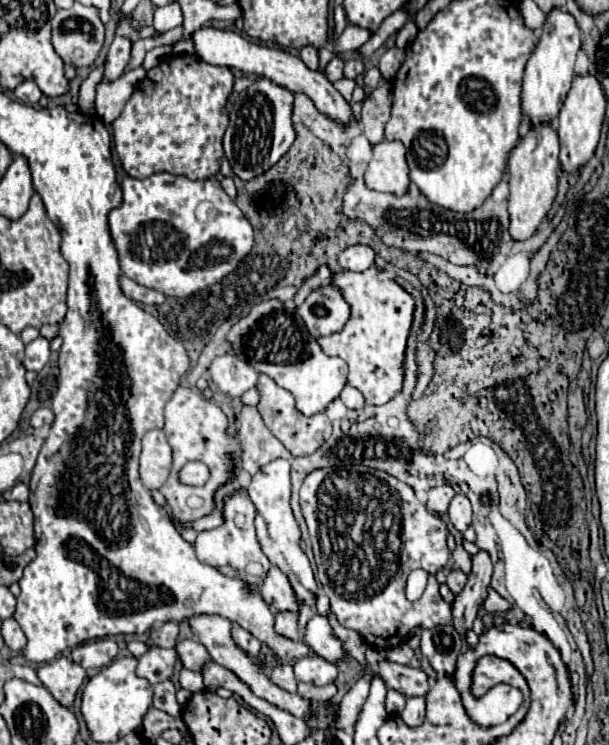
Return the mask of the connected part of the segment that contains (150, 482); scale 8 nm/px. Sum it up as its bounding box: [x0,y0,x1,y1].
[140,429,172,489]

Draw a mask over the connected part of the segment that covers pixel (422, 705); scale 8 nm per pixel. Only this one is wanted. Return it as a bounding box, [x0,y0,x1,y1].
[400,697,426,727]

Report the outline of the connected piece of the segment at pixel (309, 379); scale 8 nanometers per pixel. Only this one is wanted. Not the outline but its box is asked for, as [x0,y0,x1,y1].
[228,299,348,417]

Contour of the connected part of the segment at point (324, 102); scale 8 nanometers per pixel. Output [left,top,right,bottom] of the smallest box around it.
[192,27,352,123]

